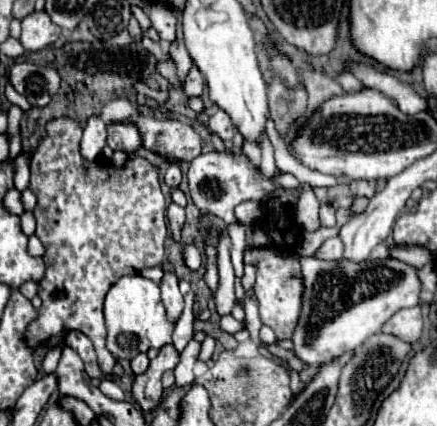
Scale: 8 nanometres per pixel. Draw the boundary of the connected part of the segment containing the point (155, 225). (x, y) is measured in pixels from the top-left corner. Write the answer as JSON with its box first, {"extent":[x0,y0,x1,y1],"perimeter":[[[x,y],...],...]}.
{"extent":[25,117,167,375],"perimeter":[[[69,117],[53,119],[47,123],[47,137],[37,145],[31,157],[31,185],[29,189],[37,197],[37,207],[33,215],[37,219],[35,235],[45,247],[43,261],[47,265],[45,277],[39,283],[39,297],[43,305],[33,323],[27,325],[25,341],[29,347],[41,345],[41,341],[51,339],[63,327],[79,329],[85,333],[95,347],[99,369],[103,375],[113,375],[115,357],[105,347],[105,319],[103,319],[103,299],[109,287],[123,275],[137,275],[145,267],[157,267],[163,261],[163,243],[167,237],[165,221],[165,199],[157,179],[157,167],[147,159],[137,155],[123,167],[107,165],[99,159],[87,163],[79,153],[81,127]]]}

